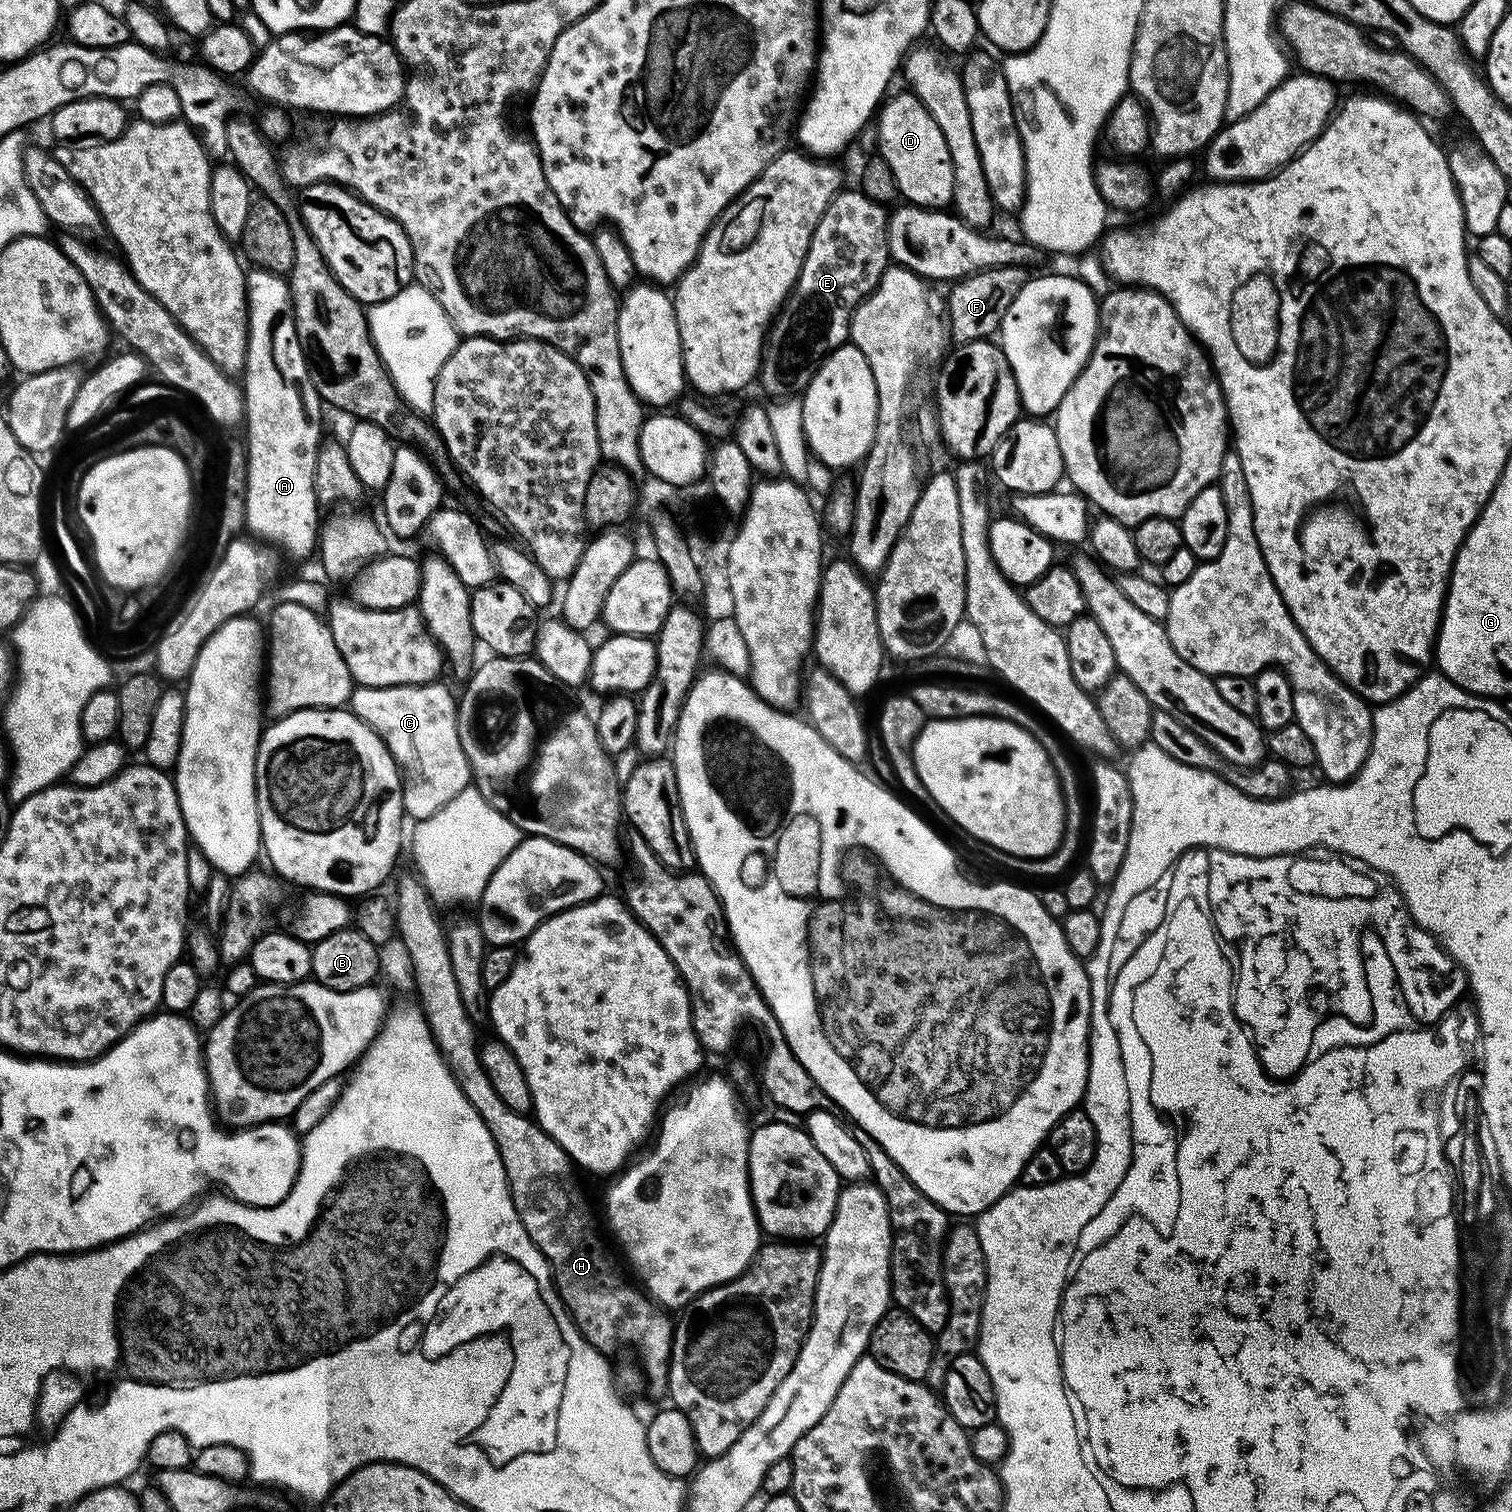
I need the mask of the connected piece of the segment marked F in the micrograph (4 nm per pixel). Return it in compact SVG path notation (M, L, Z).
M1020 266L1006 268L987 268L966 276L951 285L946 296L946 323L953 333L960 332L960 340L987 340L993 334L999 333L1000 323L1010 310L1010 302L1022 290L1026 279L1025 269Z

